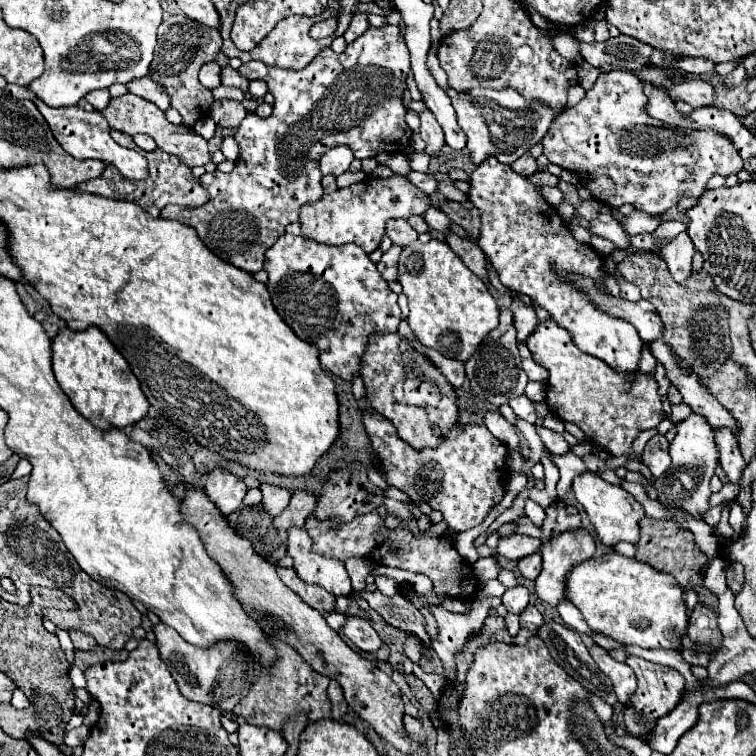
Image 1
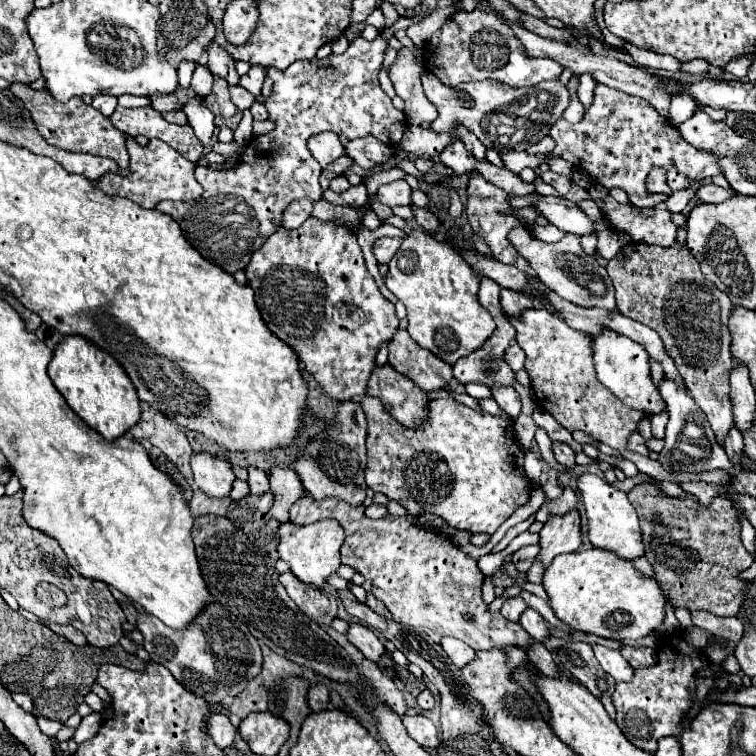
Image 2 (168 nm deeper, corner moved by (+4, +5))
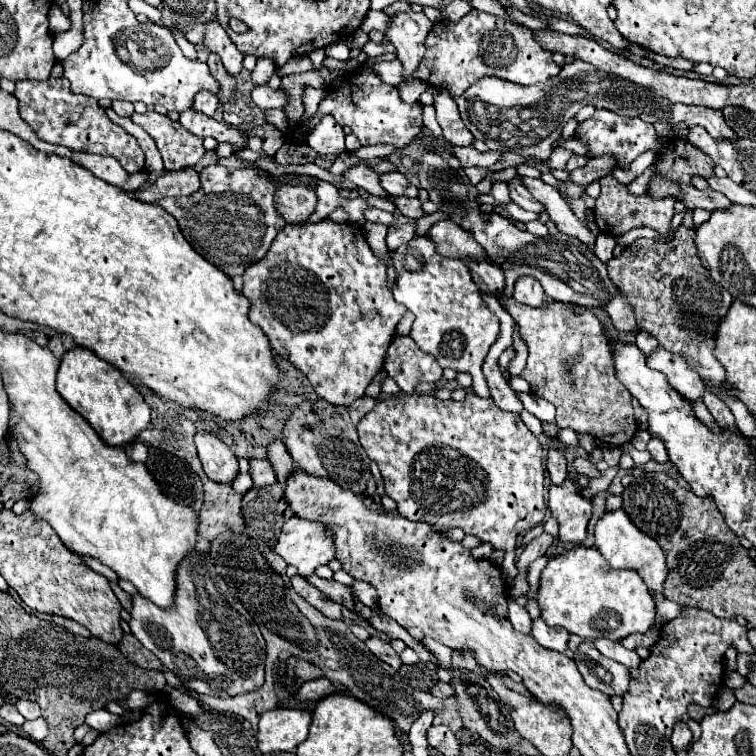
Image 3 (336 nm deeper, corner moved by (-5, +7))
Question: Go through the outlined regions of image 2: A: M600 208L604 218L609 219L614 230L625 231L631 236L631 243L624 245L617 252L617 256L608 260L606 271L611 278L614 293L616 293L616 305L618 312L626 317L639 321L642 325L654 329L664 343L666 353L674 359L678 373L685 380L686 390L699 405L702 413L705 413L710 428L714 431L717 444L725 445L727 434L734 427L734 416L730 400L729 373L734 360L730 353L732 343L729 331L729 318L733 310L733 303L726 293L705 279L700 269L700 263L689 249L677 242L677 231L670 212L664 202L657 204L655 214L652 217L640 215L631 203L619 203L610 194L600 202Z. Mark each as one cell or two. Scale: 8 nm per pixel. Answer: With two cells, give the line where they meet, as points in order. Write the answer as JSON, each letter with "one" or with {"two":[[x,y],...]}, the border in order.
{"A":{"two":[[632,242],[657,244],[664,247],[671,246],[676,242]]}}

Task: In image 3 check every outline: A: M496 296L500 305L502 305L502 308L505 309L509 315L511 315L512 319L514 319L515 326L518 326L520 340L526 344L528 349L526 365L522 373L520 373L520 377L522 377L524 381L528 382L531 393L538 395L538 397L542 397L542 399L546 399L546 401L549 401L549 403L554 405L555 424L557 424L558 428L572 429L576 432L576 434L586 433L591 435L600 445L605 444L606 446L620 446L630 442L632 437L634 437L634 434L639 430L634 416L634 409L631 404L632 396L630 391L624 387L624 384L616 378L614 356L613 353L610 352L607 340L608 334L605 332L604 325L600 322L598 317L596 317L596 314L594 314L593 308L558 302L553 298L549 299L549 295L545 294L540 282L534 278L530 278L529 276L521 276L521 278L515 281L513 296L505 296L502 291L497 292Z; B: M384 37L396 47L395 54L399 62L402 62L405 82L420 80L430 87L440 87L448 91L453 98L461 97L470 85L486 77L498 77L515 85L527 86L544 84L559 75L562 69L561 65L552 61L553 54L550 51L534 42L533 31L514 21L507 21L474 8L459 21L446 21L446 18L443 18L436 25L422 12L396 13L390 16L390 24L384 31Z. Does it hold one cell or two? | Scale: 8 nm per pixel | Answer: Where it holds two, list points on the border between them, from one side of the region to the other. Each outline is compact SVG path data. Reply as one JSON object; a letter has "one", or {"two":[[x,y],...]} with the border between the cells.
{"A":{"two":[[513,296],[515,300],[534,307],[541,305],[548,298]]},"B":{"two":[[434,24],[425,35],[425,50],[417,68],[412,74],[416,80]]}}

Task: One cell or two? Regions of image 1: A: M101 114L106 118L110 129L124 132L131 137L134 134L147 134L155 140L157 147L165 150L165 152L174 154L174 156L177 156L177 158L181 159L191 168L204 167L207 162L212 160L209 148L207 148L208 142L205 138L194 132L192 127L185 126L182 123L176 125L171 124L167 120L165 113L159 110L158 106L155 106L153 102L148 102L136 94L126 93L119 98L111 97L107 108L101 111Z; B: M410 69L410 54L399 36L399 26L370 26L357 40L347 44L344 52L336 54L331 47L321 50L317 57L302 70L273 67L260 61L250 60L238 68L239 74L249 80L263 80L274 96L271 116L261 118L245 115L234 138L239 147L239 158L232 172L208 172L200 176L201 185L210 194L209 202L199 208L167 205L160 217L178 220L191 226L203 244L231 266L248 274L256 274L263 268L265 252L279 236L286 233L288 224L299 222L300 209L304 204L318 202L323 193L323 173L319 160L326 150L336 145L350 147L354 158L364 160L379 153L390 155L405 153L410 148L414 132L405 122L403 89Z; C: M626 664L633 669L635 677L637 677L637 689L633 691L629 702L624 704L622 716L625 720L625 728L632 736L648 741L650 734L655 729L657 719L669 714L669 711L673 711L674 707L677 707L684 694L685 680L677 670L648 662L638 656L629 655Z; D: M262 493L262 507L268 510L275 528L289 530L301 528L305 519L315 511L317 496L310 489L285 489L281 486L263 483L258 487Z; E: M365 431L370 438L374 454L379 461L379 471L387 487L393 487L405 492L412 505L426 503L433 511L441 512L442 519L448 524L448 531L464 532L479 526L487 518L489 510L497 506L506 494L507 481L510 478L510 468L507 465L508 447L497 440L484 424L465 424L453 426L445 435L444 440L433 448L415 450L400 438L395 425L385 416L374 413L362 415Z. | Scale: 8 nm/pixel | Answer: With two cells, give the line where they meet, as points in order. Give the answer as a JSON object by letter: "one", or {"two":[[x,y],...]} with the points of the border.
{"A":"one","B":"one","C":"one","D":{"two":[[291,492],[286,505],[279,513],[272,517]]},"E":"one"}

